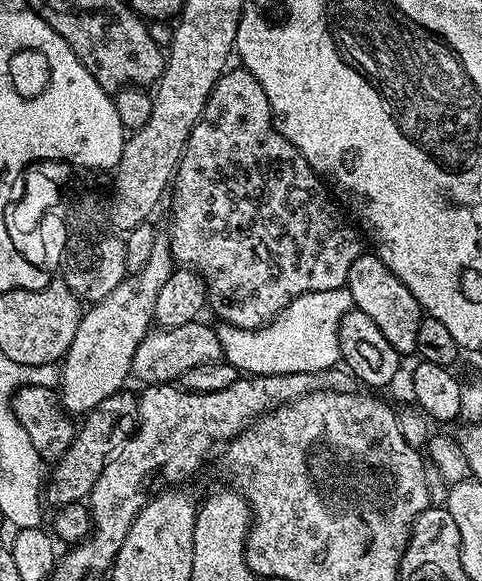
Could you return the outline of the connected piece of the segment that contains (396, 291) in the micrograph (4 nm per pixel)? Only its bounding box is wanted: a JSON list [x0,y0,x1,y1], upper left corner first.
[347,251,423,355]

